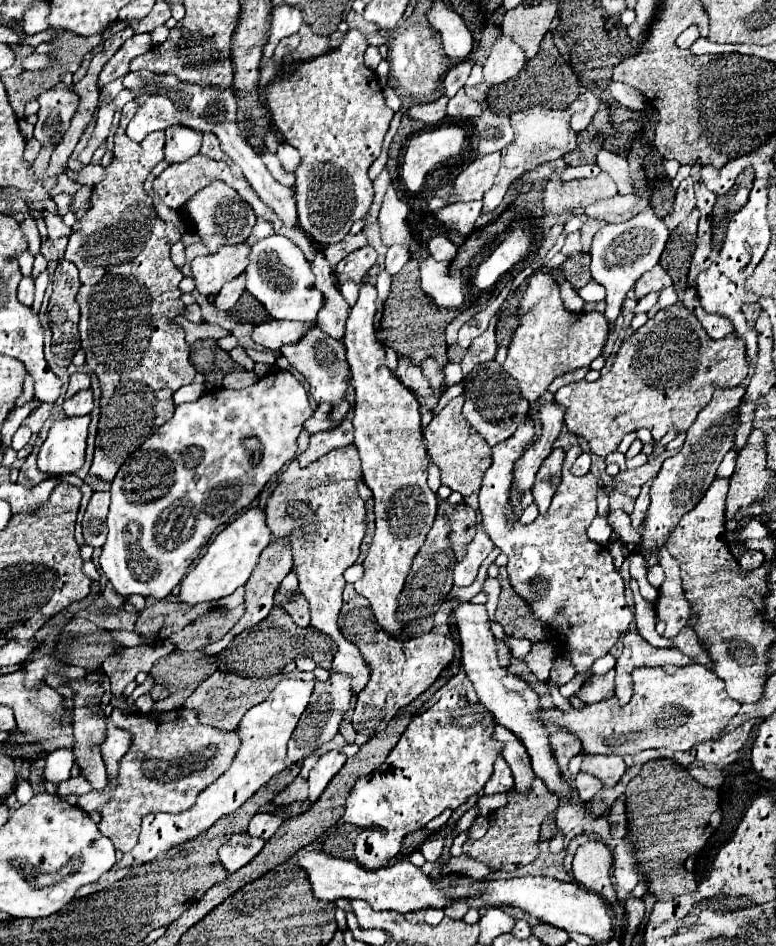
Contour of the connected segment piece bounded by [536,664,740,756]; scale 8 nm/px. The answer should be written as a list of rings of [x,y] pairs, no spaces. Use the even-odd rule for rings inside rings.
[[[702,664],[680,666],[674,674],[666,672],[662,666],[642,666],[632,674],[640,674],[640,678],[634,678],[632,700],[622,708],[618,708],[616,698],[612,698],[570,710],[540,708],[536,714],[544,726],[556,726],[574,732],[580,738],[582,748],[590,754],[634,756],[650,748],[690,750],[692,746],[720,734],[730,718],[740,710],[740,702],[726,694],[724,682]],[[682,710],[690,710],[690,714],[684,714]]]

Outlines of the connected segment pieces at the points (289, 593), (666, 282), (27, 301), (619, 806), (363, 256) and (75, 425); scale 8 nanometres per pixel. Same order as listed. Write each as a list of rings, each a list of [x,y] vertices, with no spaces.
[[[290,572],[290,574],[278,584],[276,596],[284,596],[286,600],[292,600],[296,592],[298,592],[298,580],[296,580],[296,576]]]
[[[656,264],[652,270],[648,270],[646,274],[642,274],[642,278],[634,284],[636,300],[644,298],[650,292],[660,292],[660,290],[664,290],[668,286],[672,286],[672,280],[670,280],[668,272],[660,264]]]
[[[22,278],[22,280],[20,280],[18,300],[20,300],[24,306],[32,306],[32,300],[34,300],[34,280],[32,280],[32,278]]]
[[[616,800],[610,806],[608,824],[610,824],[610,834],[614,838],[624,838],[626,836],[626,812],[624,812],[624,802],[622,800]]]
[[[362,246],[338,262],[338,266],[334,270],[336,280],[340,284],[346,280],[362,282],[362,278],[368,274],[368,270],[374,266],[374,262],[376,262],[376,250],[372,246]]]
[[[90,416],[64,418],[54,422],[48,438],[38,450],[38,468],[44,474],[60,476],[74,474],[84,464],[86,434],[88,434]]]

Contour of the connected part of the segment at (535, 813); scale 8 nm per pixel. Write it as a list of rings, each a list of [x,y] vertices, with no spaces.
[[[534,778],[528,792],[522,794],[516,788],[510,788],[506,796],[508,796],[508,804],[494,810],[488,816],[490,826],[486,836],[482,840],[466,840],[462,846],[468,856],[486,864],[492,872],[512,872],[524,864],[530,864],[538,856],[540,824],[544,822],[544,818],[554,816],[562,806],[560,796],[550,792],[540,778]]]

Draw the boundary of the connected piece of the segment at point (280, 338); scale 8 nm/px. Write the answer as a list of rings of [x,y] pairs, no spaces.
[[[272,320],[254,326],[252,340],[270,348],[272,352],[280,350],[286,344],[296,344],[316,322],[286,322],[286,320]]]

